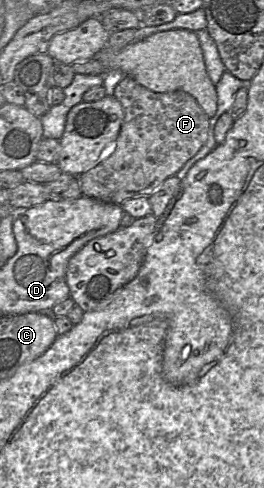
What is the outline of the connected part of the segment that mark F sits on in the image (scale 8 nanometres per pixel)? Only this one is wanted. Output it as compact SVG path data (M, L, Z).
M125 76L117 84L113 95L124 111L119 135L110 152L95 167L79 176L79 184L82 196L121 205L131 198L148 198L167 178L174 176L206 142L210 118L190 94L184 91L153 92L129 76Z

